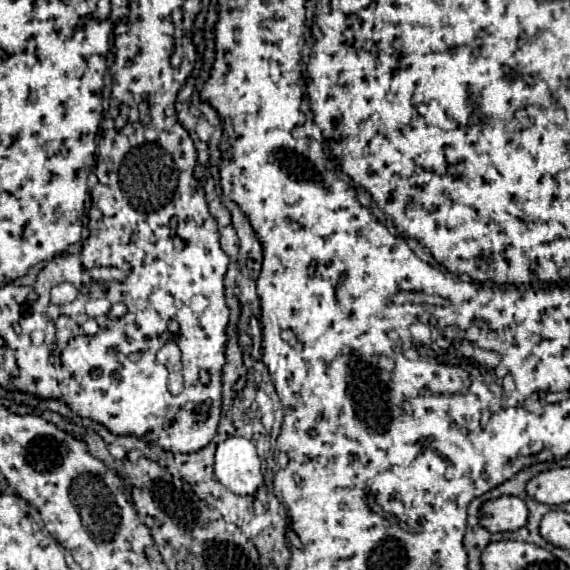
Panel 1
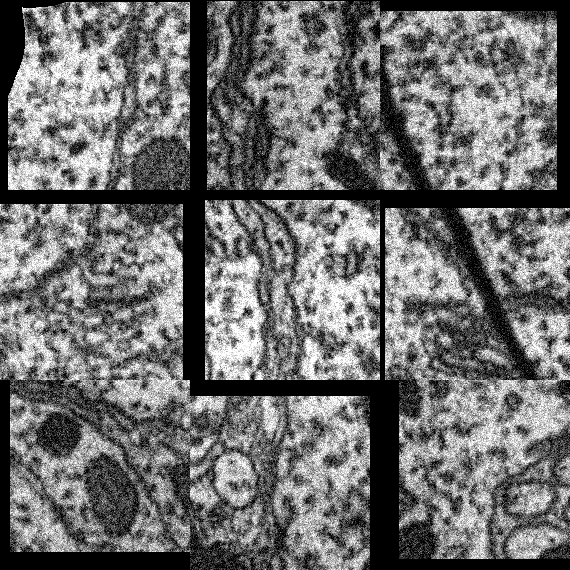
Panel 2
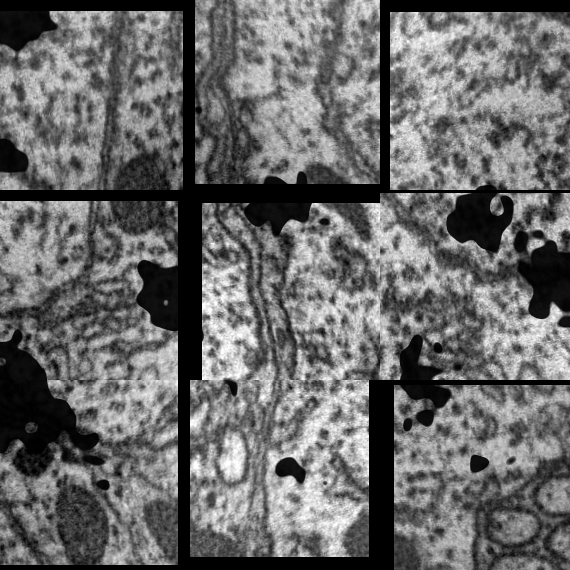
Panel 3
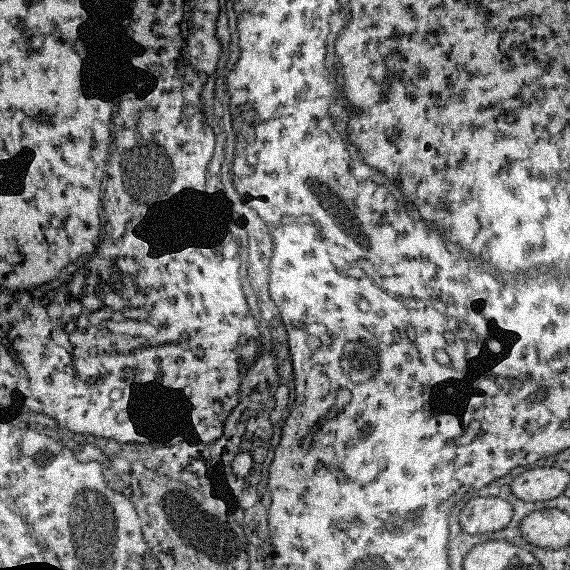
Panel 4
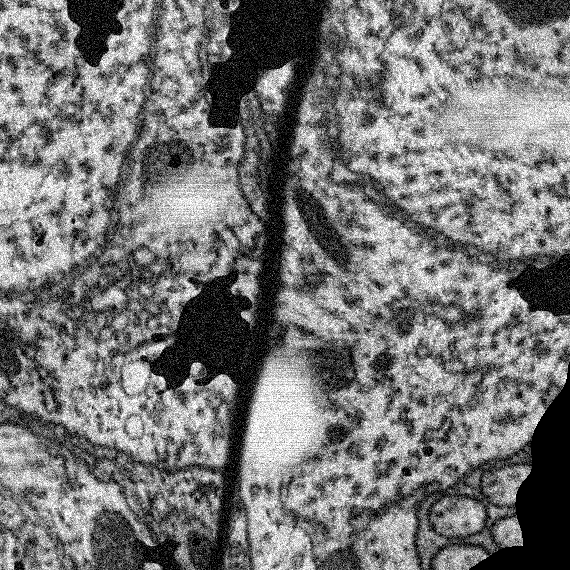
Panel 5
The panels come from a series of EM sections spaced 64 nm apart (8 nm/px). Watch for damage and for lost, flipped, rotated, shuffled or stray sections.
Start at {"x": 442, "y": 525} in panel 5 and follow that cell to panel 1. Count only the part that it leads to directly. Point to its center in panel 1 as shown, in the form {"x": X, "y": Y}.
{"x": 505, "y": 515}

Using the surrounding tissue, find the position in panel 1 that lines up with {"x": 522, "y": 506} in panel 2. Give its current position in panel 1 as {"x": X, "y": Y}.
{"x": 491, "y": 522}

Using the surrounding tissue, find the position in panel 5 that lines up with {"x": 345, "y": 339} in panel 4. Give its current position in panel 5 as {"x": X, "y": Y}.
{"x": 301, "y": 347}

